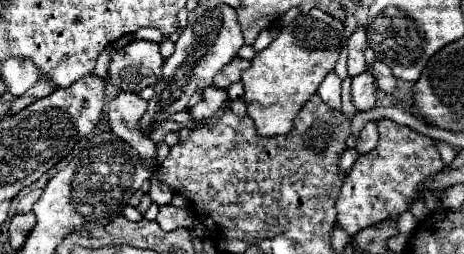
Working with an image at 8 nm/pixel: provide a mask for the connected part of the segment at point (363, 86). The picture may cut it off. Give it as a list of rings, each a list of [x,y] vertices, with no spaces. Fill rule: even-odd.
[[[367,71],[353,77],[351,95],[353,95],[353,105],[355,105],[357,111],[369,111],[369,109],[375,107],[377,93],[375,93],[375,87],[373,87],[373,77]]]

